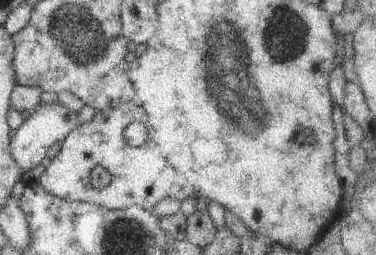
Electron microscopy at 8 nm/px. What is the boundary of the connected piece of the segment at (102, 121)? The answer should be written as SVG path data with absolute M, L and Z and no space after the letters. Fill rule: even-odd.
M135 101L124 103L114 109L102 112L96 111L96 115L92 120L74 128L74 130L64 138L60 152L50 160L50 166L42 172L42 176L38 178L37 182L46 192L50 192L50 194L58 196L58 198L66 200L66 202L78 201L92 203L114 211L128 209L132 206L140 206L140 208L151 212L154 206L165 198L176 199L181 202L188 198L195 198L197 196L196 188L188 182L184 174L176 172L166 161L166 158L164 158L162 154L159 154L152 140L151 133L150 139L139 148L133 148L126 143L123 132L131 122L144 124L150 133L148 116L146 116L146 112L144 112ZM96 166L102 166L102 168L106 169L110 173L110 176L112 176L110 184L102 188L102 190L94 188L91 184L90 175L92 168L96 168Z

